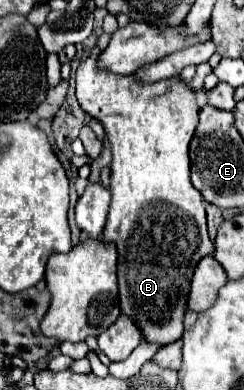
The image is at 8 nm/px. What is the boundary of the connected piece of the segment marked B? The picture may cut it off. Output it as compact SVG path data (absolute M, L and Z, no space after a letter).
M92 48L92 54L82 60L76 72L76 98L82 110L104 126L114 156L110 164L112 204L102 242L112 242L118 248L118 290L122 314L136 322L144 342L164 346L182 338L192 274L198 262L214 252L214 244L206 230L206 212L202 206L204 200L190 180L188 144L198 126L200 108L194 92L182 80L170 78L156 84L140 84L132 76L118 76L98 70L98 54L100 50Z

